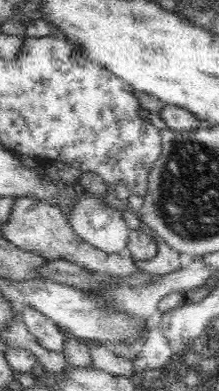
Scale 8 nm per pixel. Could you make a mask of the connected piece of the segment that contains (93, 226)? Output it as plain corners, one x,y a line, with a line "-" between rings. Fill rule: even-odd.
84,192
68,216
73,231
90,245
109,254
120,254
128,246
130,229
113,206
105,206
101,196

